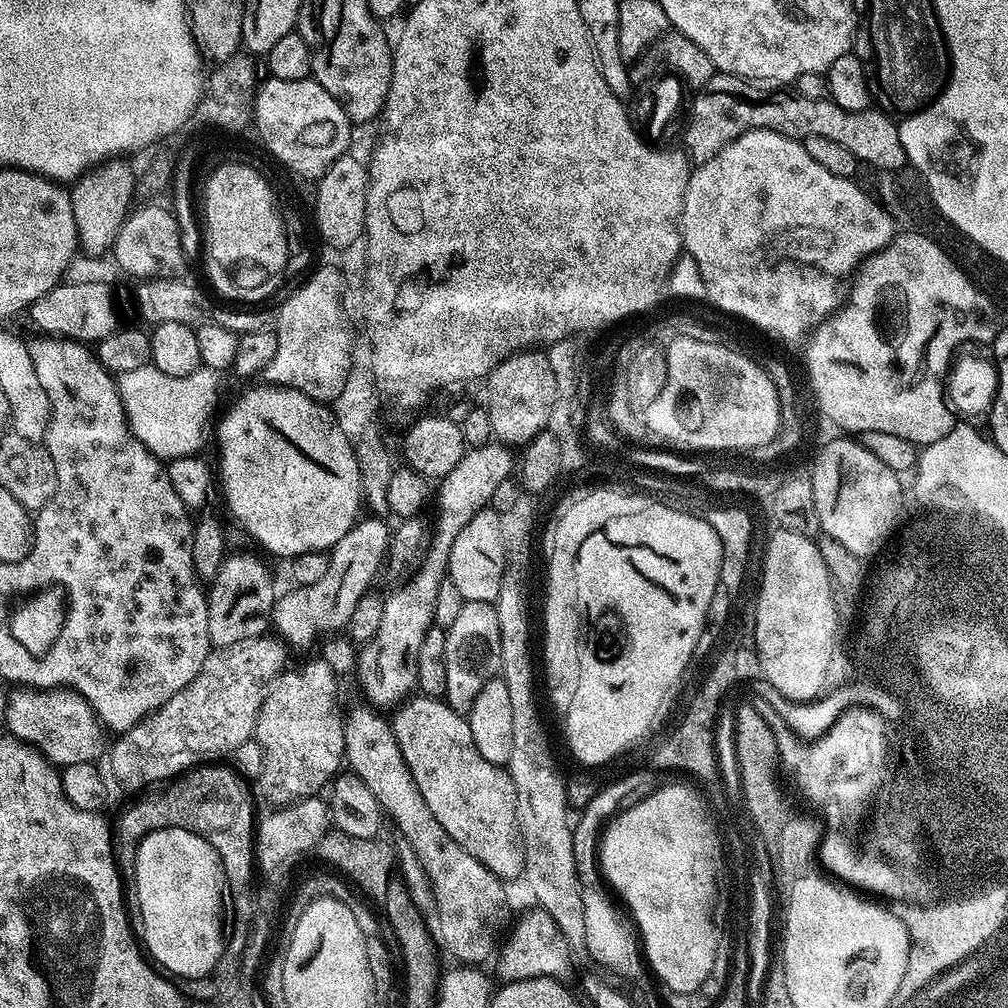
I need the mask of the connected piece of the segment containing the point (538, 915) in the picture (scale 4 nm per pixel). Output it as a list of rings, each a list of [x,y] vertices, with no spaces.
[[[531,907],[523,912],[518,922],[516,920],[513,923],[509,934],[499,947],[494,960],[494,963],[496,962],[494,972],[500,980],[499,983],[536,980],[538,977],[568,982],[574,972],[574,963],[576,963],[569,943],[563,937],[558,922],[554,921],[554,918],[544,908]]]

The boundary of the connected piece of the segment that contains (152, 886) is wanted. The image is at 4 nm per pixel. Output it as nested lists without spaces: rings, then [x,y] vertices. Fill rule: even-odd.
[[[184,829],[154,830],[137,846],[136,880],[147,955],[180,980],[213,975],[225,948],[226,932],[220,929],[221,864],[207,838]]]

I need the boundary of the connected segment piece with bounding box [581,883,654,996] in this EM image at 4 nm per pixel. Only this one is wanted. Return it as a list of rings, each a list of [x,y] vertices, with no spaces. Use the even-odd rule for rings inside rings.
[[[603,883],[596,886],[581,886],[581,894],[585,911],[586,946],[589,959],[593,959],[616,977],[633,982],[630,986],[632,992],[642,991],[644,996],[648,995],[653,991],[654,986],[646,980],[641,980],[644,972],[646,973],[646,966],[642,957],[639,935],[633,921],[625,911],[620,912],[616,908]]]

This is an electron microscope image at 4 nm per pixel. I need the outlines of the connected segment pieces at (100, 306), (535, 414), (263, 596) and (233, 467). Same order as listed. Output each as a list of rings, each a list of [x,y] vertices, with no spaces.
[[[80,280],[77,284],[61,282],[34,301],[31,312],[33,322],[40,327],[37,329],[53,338],[99,342],[118,327],[116,312],[112,309],[112,288],[100,280]]]
[[[525,350],[506,358],[486,377],[492,435],[505,446],[529,444],[536,435],[545,431],[555,390],[554,372],[547,355],[540,350]]]
[[[229,555],[218,570],[218,574],[211,580],[206,595],[208,598],[208,630],[212,643],[217,649],[230,648],[243,640],[258,638],[269,631],[269,617],[272,615],[272,605],[276,603],[278,592],[277,589],[272,589],[272,582],[263,564],[254,557]]]
[[[267,382],[261,388],[248,388],[228,408],[228,413],[220,420],[216,428],[216,444],[220,447],[220,468],[218,464],[218,488],[224,491],[224,500],[232,511],[232,516],[265,548],[276,556],[291,558],[307,552],[323,552],[330,550],[357,523],[356,511],[360,508],[360,472],[362,465],[354,458],[352,444],[342,434],[342,426],[338,426],[335,411],[321,401],[311,400],[298,388],[281,388]]]

